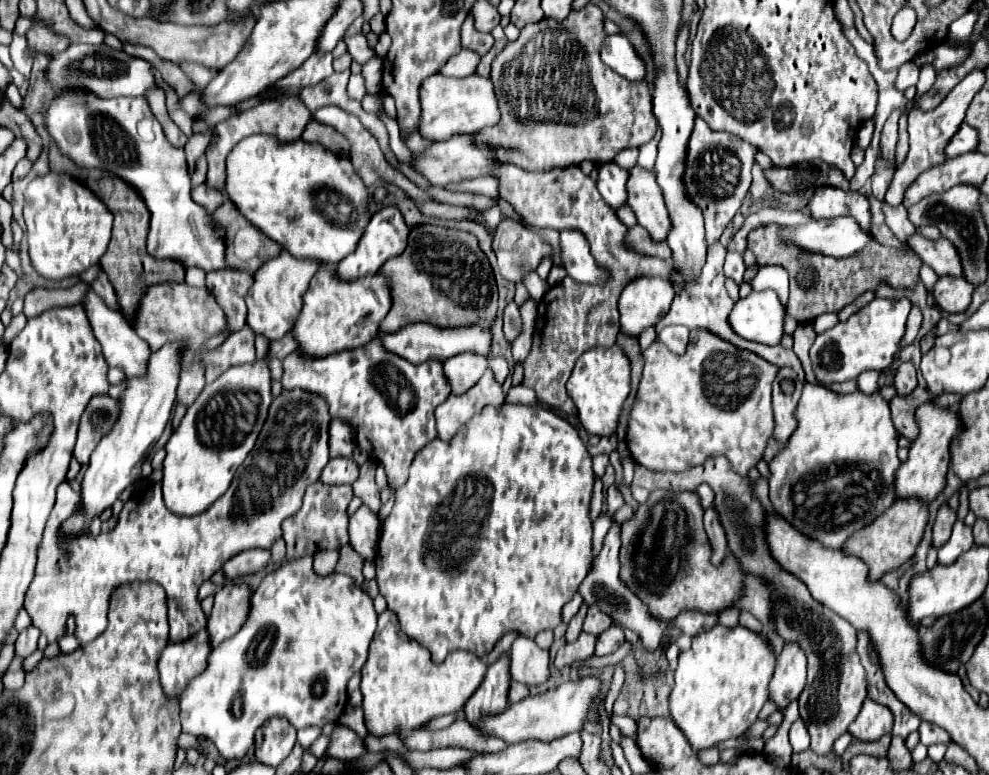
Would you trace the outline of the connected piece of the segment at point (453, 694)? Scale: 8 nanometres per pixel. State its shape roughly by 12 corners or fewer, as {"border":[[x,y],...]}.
{"border":[[379,615],[361,669],[369,733],[457,713],[485,679],[469,651],[433,663]]}

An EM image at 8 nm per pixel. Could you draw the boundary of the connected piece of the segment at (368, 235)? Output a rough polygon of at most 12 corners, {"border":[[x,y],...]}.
{"border":[[397,207],[379,209],[357,249],[337,263],[353,281],[405,249],[409,227]]}

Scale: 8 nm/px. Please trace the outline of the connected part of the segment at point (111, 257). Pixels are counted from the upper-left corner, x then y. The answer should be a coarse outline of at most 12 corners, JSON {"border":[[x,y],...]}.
{"border":[[105,175],[113,213],[101,267],[131,315],[147,285],[181,283],[179,261],[147,253],[151,213],[137,189]]}

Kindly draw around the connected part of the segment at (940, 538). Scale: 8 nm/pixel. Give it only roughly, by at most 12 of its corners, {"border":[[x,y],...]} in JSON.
{"border":[[947,503],[939,507],[933,523],[933,545],[949,539],[957,513]]}

